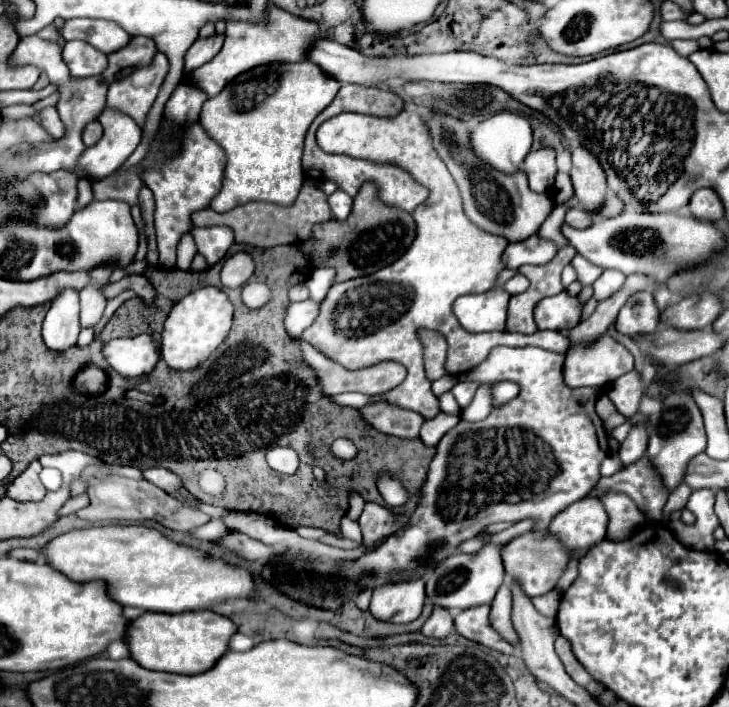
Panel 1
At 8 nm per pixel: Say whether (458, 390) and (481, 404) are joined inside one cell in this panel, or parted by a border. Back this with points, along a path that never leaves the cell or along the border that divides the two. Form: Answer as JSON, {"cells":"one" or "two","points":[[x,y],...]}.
{"cells":"two","points":[[460,408],[468,407],[472,403],[473,397],[475,396],[477,389],[480,387],[480,384]]}

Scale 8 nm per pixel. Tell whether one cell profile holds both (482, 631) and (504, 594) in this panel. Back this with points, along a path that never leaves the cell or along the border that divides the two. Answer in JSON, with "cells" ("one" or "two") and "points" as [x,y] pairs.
{"cells":"two","points":[[490,604],[490,622],[492,623],[492,626],[495,628],[495,631],[497,631],[497,633],[499,633],[501,637],[504,637],[508,642]]}

